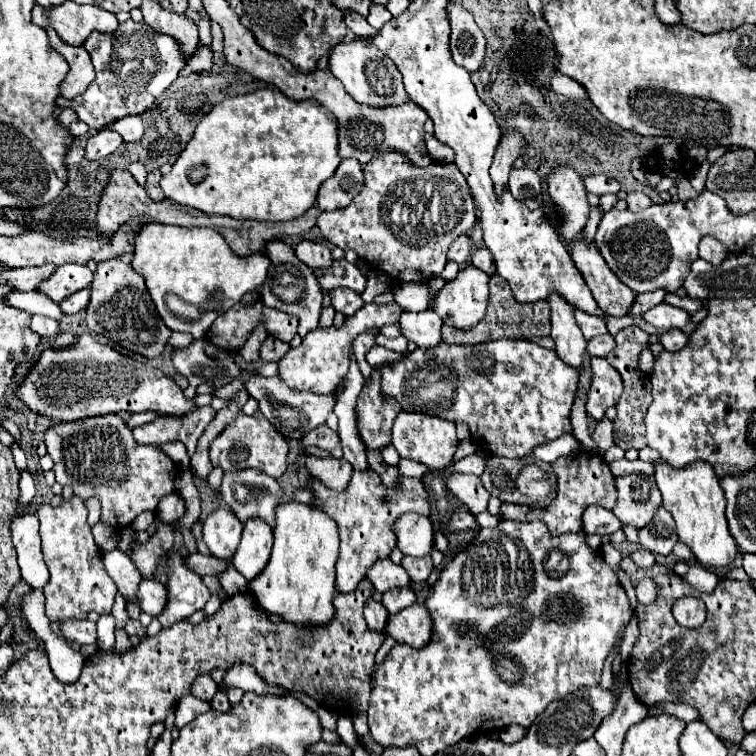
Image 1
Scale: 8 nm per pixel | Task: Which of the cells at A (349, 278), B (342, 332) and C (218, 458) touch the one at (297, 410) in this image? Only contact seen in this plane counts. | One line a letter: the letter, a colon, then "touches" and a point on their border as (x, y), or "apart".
A: apart
B: touches (301, 390)
C: touches (272, 426)

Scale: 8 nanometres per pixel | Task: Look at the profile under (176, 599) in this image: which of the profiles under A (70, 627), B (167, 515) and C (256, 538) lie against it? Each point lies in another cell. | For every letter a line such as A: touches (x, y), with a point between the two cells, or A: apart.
A: apart
B: apart
C: apart

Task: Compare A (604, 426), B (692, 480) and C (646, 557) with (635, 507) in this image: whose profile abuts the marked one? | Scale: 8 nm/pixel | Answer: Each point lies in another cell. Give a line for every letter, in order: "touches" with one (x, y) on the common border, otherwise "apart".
A: apart
B: touches (659, 490)
C: apart

